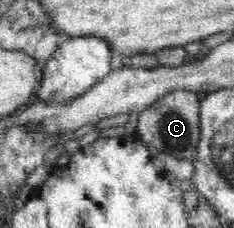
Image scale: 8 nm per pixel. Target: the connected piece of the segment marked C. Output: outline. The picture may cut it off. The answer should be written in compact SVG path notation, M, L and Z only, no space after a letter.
M176 88L155 100L137 116L139 126L136 134L145 142L153 144L158 152L194 160L198 145L200 101L192 90Z

